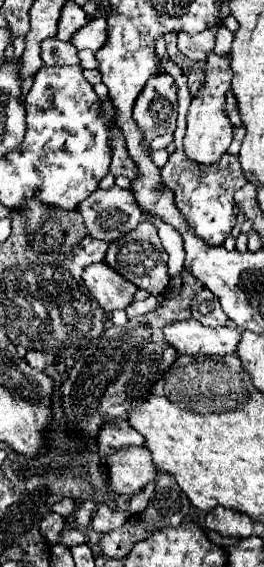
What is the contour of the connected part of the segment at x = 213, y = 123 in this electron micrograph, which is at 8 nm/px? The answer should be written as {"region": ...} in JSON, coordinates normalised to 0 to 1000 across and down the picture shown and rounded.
{"region":[[[811,92],[780,102],[780,152],[727,173],[720,194],[712,194],[712,226],[697,240],[697,272],[720,286],[742,289],[818,289],[841,272],[856,272],[871,250],[879,250],[879,219],[864,215],[864,205],[848,201],[848,173],[871,159],[879,123],[864,116],[864,99],[833,102]]]}

